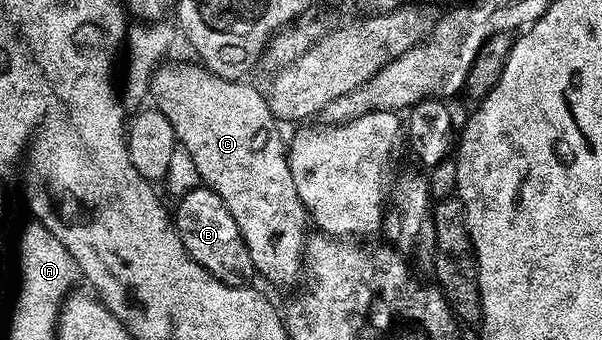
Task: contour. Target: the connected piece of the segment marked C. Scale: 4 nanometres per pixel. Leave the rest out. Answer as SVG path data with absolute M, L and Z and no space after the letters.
M203 64L166 65L158 65L151 76L150 98L152 96L156 101L153 102L155 109L170 120L179 149L190 152L201 183L222 196L222 204L230 208L230 216L234 216L238 232L242 232L242 240L246 240L253 271L276 286L295 287L302 278L304 246L310 237L310 215L304 206L302 191L294 184L288 163L290 154L284 151L281 127L268 107L267 97L261 91L259 94L254 87L247 86L247 81L229 80L211 74Z

